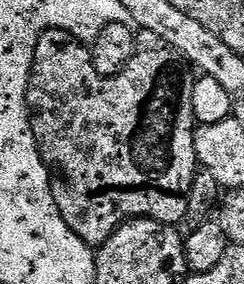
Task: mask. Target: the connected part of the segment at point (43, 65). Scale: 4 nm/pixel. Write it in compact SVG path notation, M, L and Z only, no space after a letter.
M43 31L38 37L38 45L34 49L34 61L32 72L28 78L28 113L32 116L32 132L34 141L38 145L38 153L48 170L48 176L52 178L52 192L54 201L70 229L82 241L89 245L105 243L110 236L129 219L153 219L159 223L183 224L188 217L188 195L191 185L198 172L196 162L196 128L198 126L194 115L194 71L191 66L176 52L173 47L166 45L162 37L154 37L154 33L140 31L136 37L136 52L126 65L122 73L107 79L100 75L98 69L94 69L91 50L79 39L75 39L68 31Z

